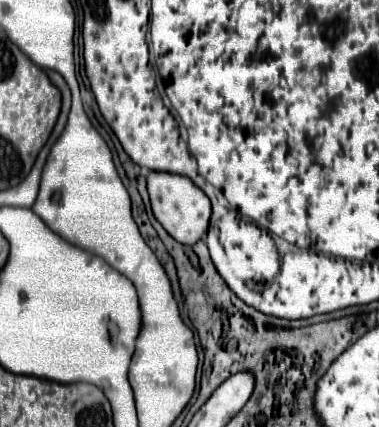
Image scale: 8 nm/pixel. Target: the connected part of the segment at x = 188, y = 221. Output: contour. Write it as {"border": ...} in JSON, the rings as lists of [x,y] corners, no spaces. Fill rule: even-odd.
{"border":[[[150,171],[148,193],[150,193],[154,217],[176,241],[184,245],[192,245],[204,237],[208,229],[208,219],[210,219],[210,201],[206,193],[192,183],[192,179],[188,179],[186,175],[176,175],[176,173]]]}

